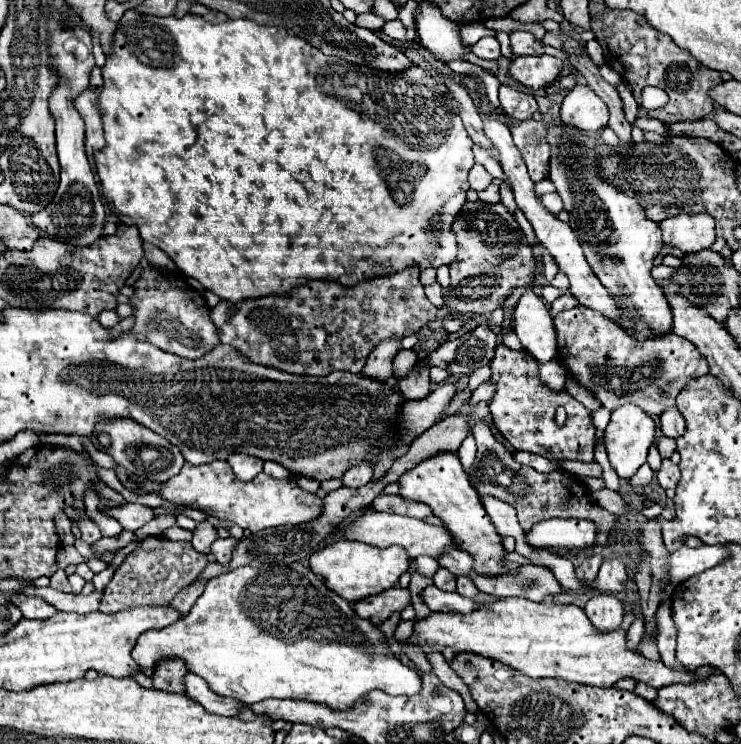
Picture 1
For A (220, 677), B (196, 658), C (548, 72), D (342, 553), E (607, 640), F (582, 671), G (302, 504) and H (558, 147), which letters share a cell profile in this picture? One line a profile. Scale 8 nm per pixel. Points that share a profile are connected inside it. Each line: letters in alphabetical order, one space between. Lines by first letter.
A B
C
D
E F
G
H

